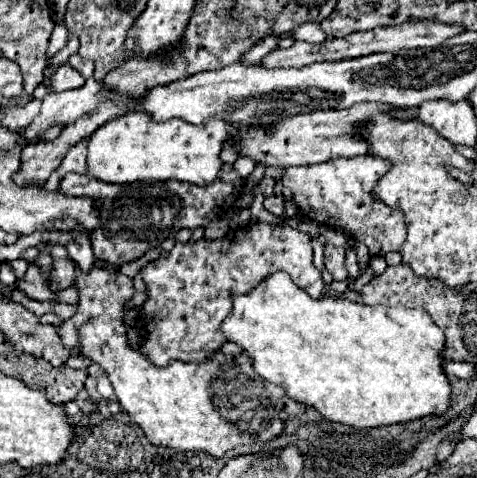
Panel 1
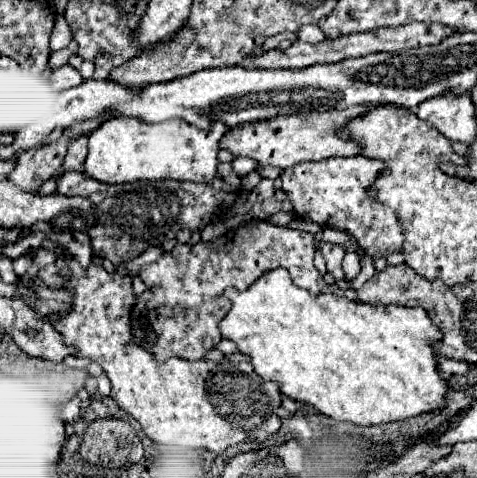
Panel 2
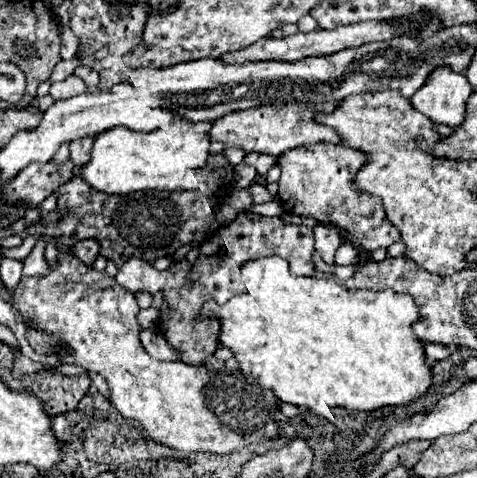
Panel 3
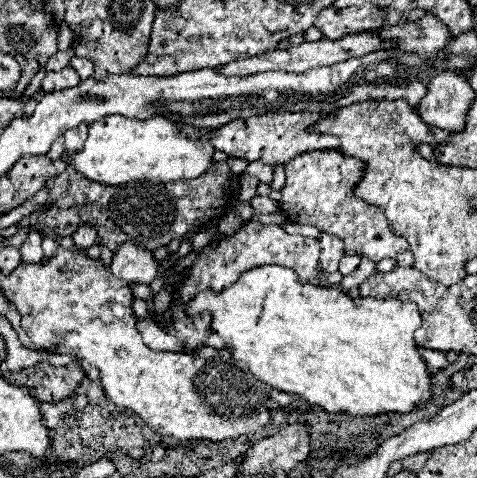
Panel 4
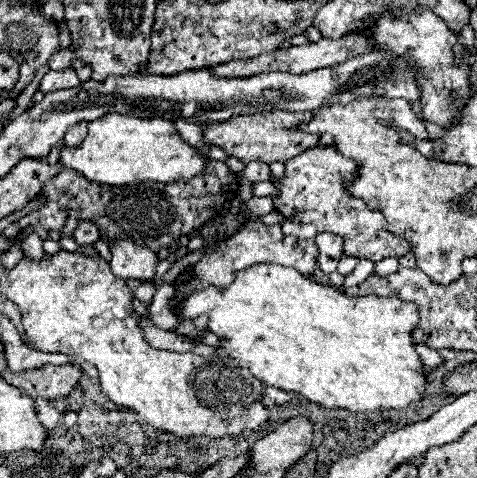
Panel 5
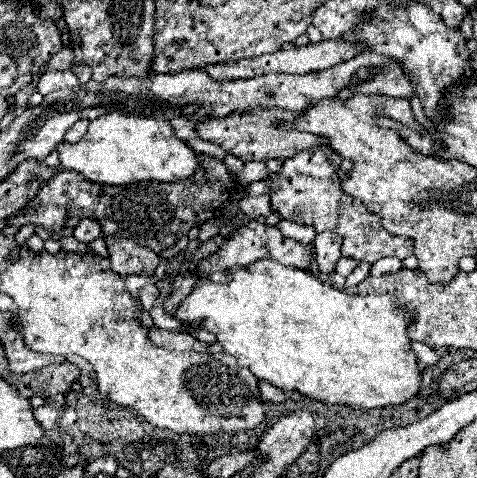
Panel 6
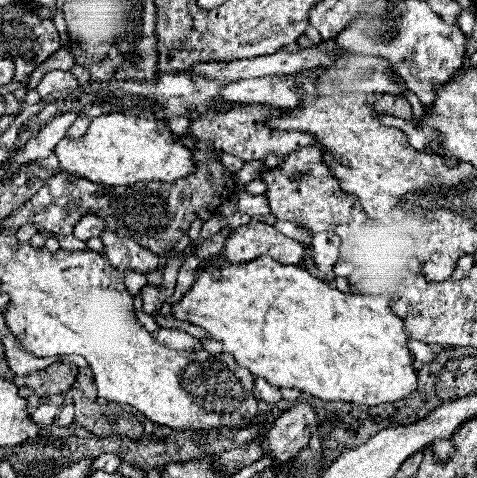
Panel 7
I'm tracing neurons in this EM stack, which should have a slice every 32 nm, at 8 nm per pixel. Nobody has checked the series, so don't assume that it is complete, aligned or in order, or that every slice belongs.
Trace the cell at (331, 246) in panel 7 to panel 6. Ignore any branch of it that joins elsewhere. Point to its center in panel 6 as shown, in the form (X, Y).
(328, 246)

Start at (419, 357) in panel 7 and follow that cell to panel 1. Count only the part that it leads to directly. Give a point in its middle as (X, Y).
(454, 370)

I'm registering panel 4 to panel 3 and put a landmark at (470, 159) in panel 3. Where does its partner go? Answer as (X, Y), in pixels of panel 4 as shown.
(475, 169)

